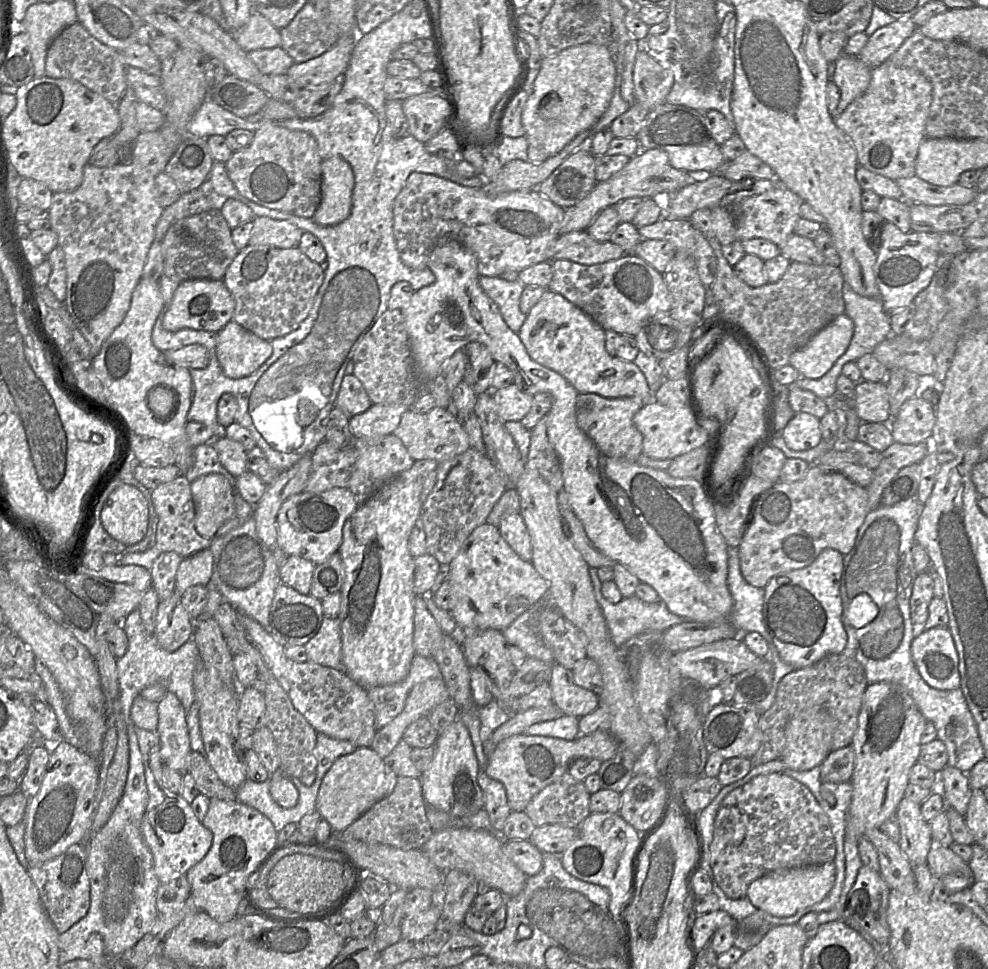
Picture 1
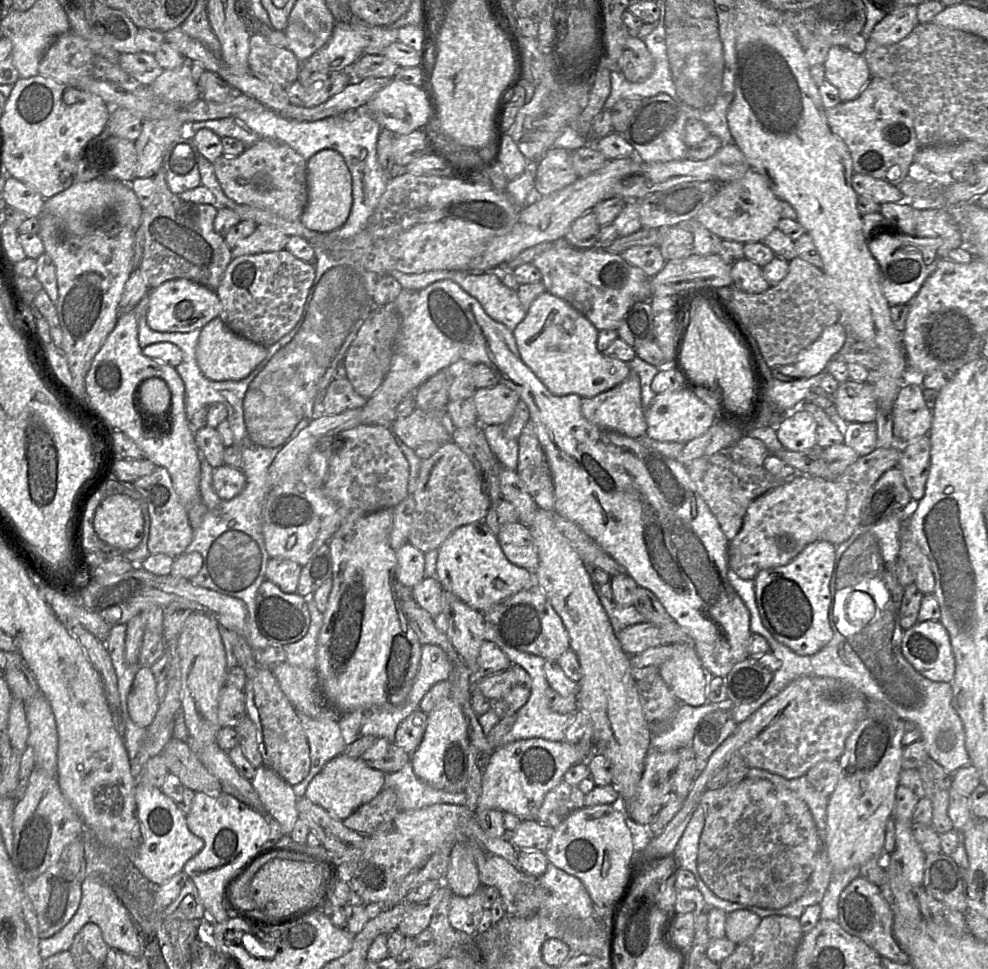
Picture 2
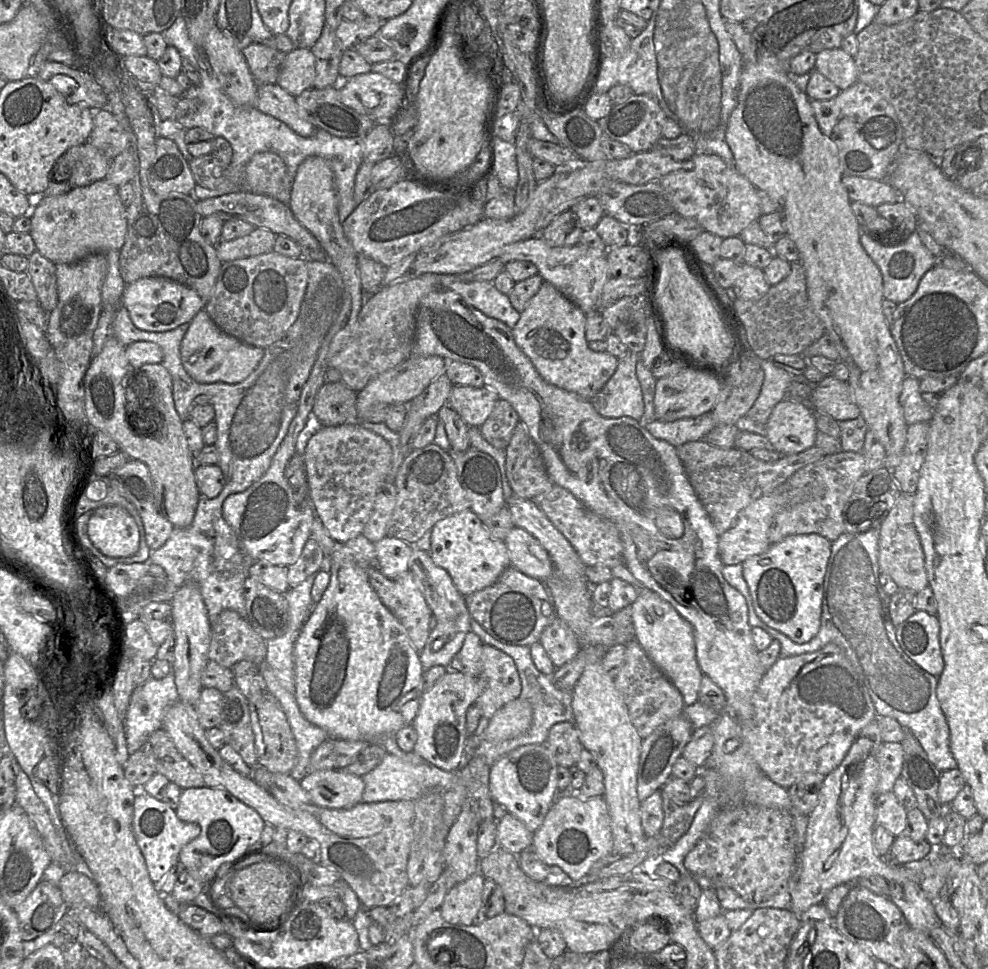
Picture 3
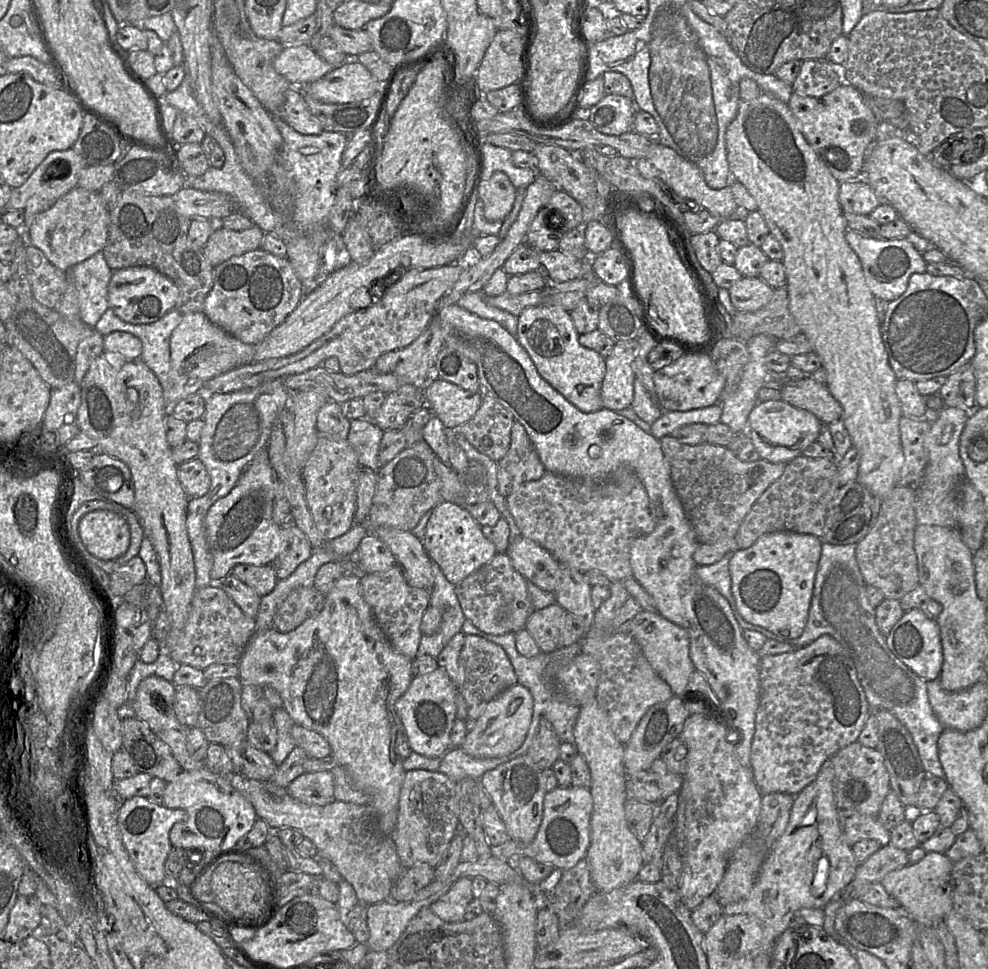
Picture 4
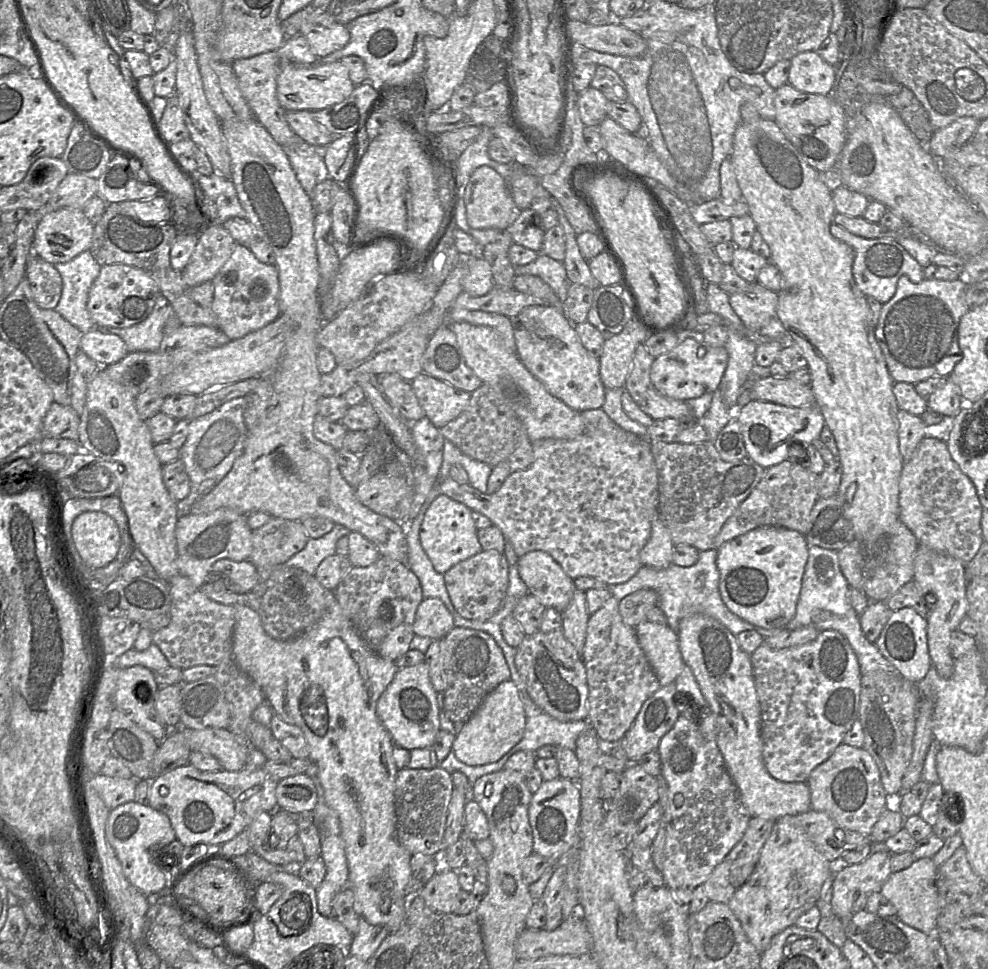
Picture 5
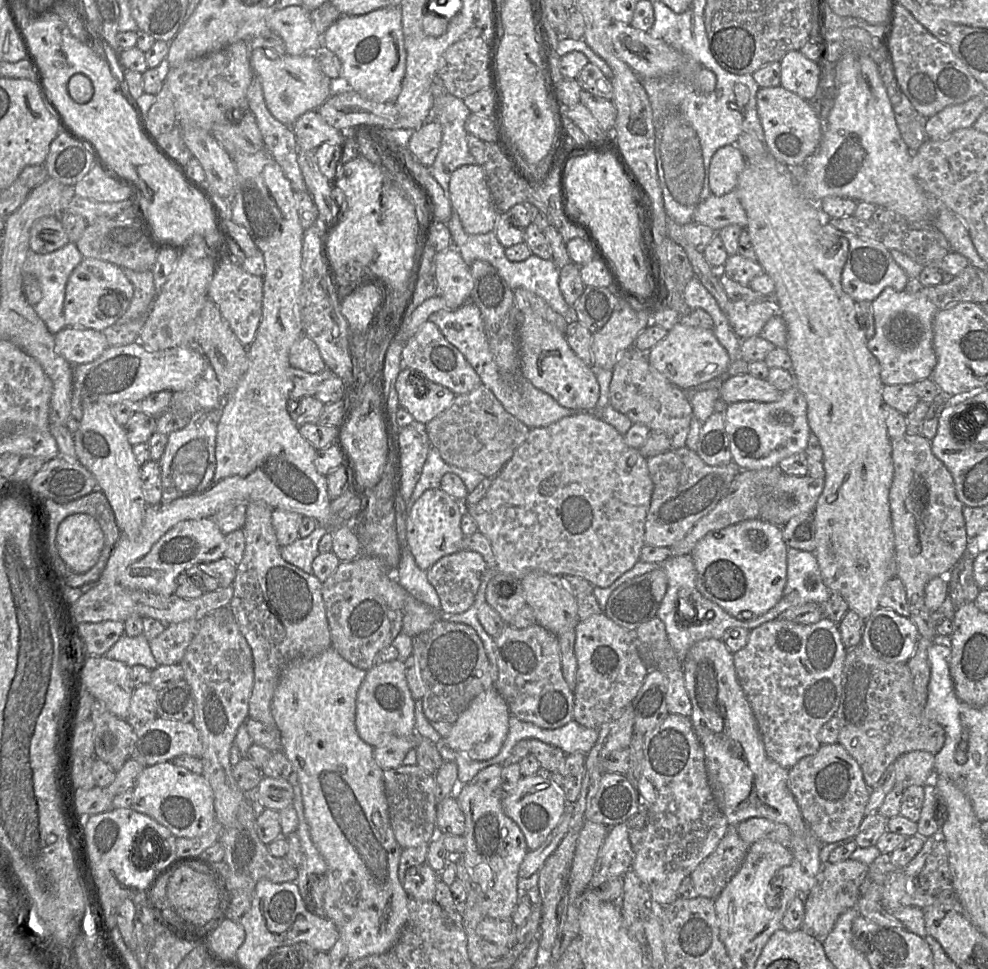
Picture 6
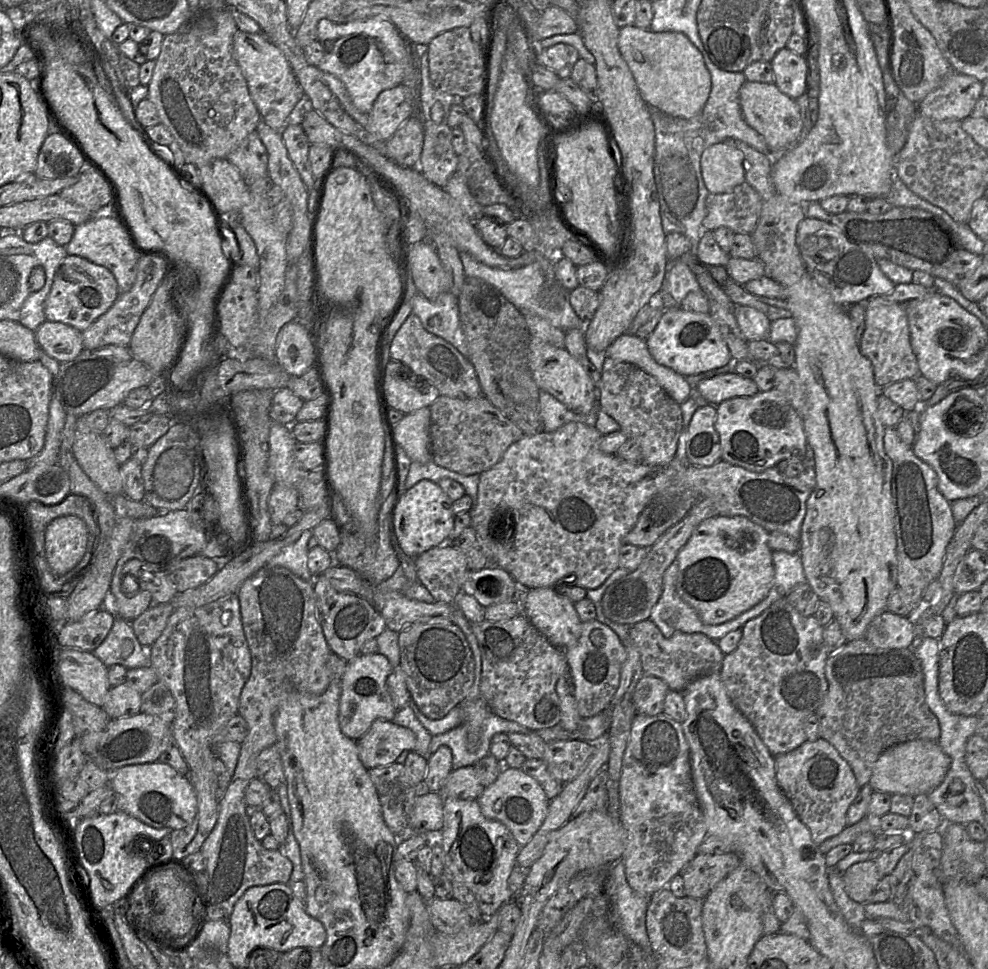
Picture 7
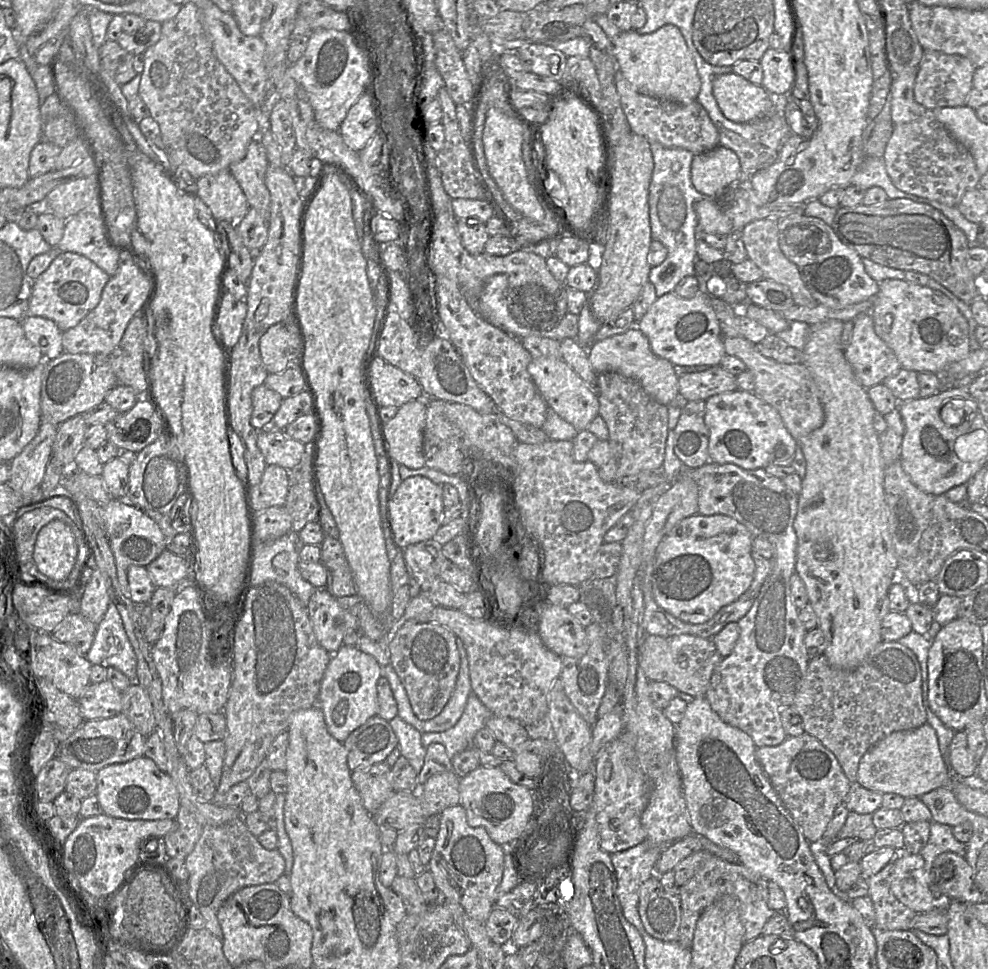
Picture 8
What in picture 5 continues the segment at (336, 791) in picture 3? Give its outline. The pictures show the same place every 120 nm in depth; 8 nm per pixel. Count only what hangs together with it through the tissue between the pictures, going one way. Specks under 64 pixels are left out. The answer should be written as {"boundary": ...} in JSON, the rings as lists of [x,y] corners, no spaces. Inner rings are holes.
{"boundary":[[[305,773],[281,779],[275,790],[277,806],[290,814],[311,812],[319,801],[319,788]]]}

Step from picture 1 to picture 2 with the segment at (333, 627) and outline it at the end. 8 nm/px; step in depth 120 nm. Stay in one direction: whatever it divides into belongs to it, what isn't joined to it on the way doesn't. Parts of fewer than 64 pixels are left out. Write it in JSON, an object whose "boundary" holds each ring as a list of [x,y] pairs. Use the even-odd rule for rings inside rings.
{"boundary":[[[312,596],[306,598],[310,613],[309,629],[299,641],[283,645],[282,647],[286,652],[286,662],[288,664],[315,669],[317,639],[322,626],[323,614],[315,606]]]}

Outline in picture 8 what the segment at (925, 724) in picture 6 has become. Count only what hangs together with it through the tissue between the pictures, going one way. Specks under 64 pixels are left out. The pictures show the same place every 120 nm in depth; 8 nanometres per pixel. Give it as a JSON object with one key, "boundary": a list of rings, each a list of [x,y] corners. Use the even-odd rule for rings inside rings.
{"boundary":[[[882,641],[851,671],[831,666],[824,656],[812,658],[791,706],[801,717],[804,731],[816,737],[834,754],[850,783],[857,782],[860,759],[871,747],[893,732],[912,730],[927,723],[920,664],[916,655],[898,641]]]}

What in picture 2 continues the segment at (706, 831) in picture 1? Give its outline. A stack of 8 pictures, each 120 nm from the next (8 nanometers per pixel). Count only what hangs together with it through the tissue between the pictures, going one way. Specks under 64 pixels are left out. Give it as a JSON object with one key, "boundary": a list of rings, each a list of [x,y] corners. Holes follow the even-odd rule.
{"boundary":[[[698,806],[673,853],[667,857],[673,857],[677,866],[689,870],[694,875],[699,875],[697,869],[697,855],[699,840],[705,825],[705,810]]]}

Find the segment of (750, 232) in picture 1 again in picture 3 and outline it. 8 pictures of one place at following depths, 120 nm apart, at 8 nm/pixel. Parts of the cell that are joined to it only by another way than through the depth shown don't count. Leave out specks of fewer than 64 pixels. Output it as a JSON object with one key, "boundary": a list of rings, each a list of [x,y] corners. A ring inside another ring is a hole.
{"boundary":[[[695,154],[693,168],[673,171],[657,182],[670,200],[674,213],[696,220],[706,232],[722,239],[738,237],[762,215],[760,192],[741,175],[733,163],[728,164],[714,154]]]}

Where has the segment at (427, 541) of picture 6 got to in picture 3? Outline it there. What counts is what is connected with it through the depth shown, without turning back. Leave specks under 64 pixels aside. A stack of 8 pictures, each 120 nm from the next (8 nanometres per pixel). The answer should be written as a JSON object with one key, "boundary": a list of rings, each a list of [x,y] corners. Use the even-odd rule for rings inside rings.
{"boundary":[[[470,509],[445,517],[431,529],[430,557],[435,565],[444,569],[462,596],[492,585],[510,566],[504,541],[495,539],[483,521]]]}

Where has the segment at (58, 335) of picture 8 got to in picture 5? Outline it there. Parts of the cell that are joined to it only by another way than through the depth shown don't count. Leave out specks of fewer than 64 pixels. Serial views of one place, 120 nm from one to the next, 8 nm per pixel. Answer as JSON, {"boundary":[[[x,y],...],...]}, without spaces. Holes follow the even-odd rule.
{"boundary":[[[96,328],[83,334],[79,349],[100,366],[114,364],[129,353],[125,342],[119,336]]]}

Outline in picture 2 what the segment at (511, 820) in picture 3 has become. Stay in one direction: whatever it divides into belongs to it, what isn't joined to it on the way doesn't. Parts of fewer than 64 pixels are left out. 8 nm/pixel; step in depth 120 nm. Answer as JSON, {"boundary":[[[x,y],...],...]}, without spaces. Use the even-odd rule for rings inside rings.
{"boundary":[[[523,819],[514,831],[507,834],[507,839],[518,851],[540,850],[545,853],[553,832],[554,827],[534,819]]]}

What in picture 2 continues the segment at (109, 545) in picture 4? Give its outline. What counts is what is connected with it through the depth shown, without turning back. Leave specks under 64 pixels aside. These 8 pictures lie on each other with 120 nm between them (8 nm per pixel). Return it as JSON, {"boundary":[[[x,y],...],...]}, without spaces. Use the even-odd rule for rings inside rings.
{"boundary":[[[115,494],[105,498],[96,508],[93,527],[106,544],[121,550],[132,550],[142,540],[144,519],[134,499]]]}

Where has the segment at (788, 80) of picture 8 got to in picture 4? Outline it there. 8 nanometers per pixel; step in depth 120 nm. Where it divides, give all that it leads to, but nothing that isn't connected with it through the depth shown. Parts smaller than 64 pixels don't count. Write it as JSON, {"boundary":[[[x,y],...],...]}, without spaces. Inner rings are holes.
{"boundary":[[[827,59],[803,60],[800,72],[791,85],[793,91],[810,97],[832,92],[840,84],[831,63]]]}

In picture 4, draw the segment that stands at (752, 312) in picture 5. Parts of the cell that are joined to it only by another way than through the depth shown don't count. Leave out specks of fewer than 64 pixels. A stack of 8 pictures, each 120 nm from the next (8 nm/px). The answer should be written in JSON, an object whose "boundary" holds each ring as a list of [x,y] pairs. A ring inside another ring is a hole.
{"boundary":[[[741,277],[729,289],[730,300],[736,310],[756,312],[772,298],[774,289],[760,277]]]}

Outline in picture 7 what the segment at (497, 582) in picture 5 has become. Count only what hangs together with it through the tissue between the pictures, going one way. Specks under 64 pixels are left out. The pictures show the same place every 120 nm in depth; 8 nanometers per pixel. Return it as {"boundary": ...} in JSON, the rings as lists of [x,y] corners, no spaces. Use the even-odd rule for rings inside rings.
{"boundary":[[[436,546],[414,558],[418,581],[420,581],[435,598],[436,602],[454,605],[456,596],[462,592],[464,574],[468,571],[466,556],[451,546]]]}

